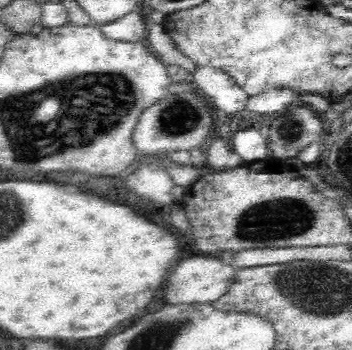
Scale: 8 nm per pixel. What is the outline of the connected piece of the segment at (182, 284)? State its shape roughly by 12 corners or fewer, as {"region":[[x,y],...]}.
{"region":[[219,257],[181,261],[168,279],[168,303],[213,303],[237,269]]}

